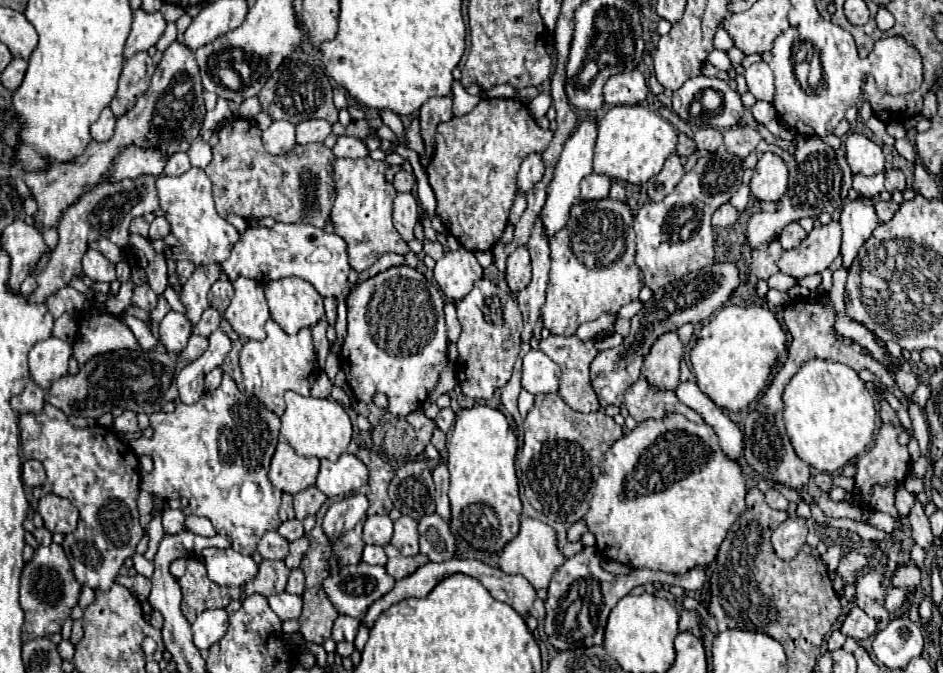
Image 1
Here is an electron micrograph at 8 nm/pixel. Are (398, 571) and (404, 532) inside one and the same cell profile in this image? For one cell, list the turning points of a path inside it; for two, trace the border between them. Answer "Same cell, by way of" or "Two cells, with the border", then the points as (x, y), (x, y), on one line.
Two cells, with the border (391, 543), (403, 556), (411, 557), (420, 553)

